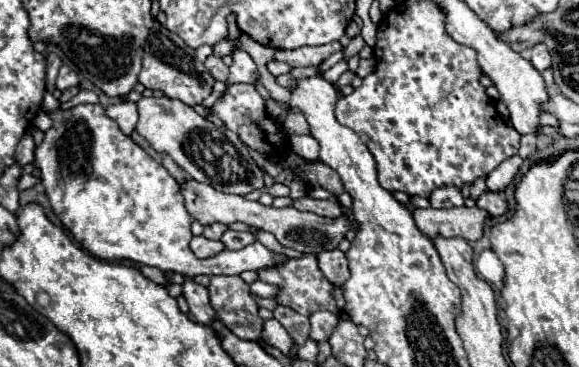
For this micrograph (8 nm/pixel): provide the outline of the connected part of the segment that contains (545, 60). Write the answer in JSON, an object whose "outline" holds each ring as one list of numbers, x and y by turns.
{"outline":[[536,44,536,46,520,52,520,55,523,58,530,60,538,72,550,68,550,62,552,62,550,52,548,52,548,48,544,48,544,44]]}

